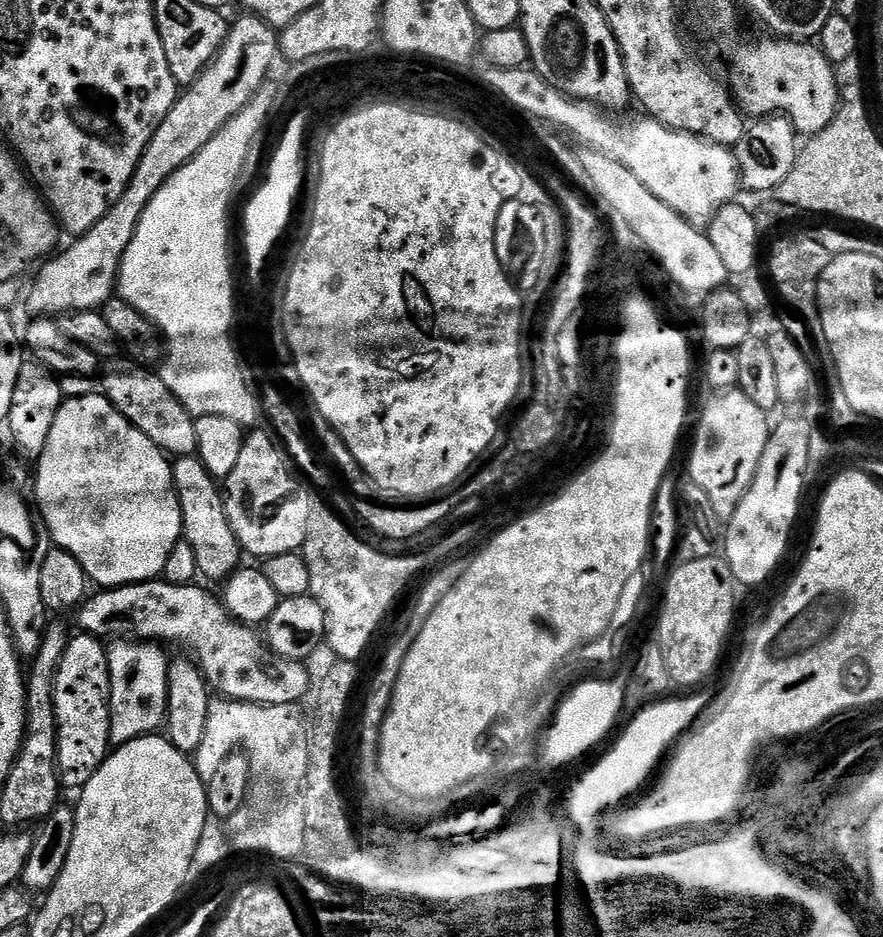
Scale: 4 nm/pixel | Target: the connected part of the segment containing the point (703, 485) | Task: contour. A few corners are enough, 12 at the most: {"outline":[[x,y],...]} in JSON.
{"outline":[[742,391],[705,406],[687,479],[726,522],[758,474],[770,416]]}

